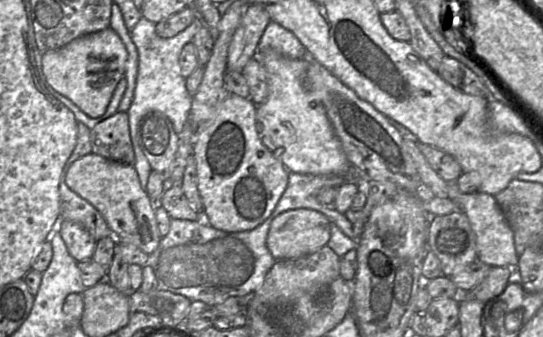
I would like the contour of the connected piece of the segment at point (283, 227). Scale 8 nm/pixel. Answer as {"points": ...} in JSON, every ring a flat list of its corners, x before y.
{"points":[[287,210,272,221,267,247,276,261,315,253,327,245,330,223,325,215,315,210]]}

